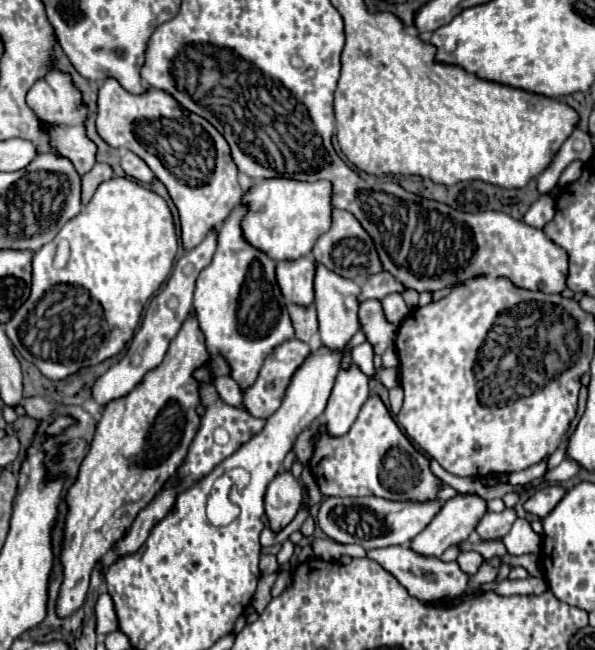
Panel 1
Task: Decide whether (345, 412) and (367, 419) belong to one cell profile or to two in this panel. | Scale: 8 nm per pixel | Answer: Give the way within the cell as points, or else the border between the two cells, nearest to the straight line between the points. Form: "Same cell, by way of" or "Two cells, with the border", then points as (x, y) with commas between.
Two cells, with the border (322, 419), (327, 423), (329, 435), (333, 437), (345, 435), (345, 433), (349, 432), (351, 425), (357, 419), (361, 407), (370, 396)

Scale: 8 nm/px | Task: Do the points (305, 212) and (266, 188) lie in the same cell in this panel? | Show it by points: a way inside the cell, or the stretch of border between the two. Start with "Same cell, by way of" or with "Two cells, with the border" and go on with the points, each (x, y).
Same cell, by way of (268, 183)

